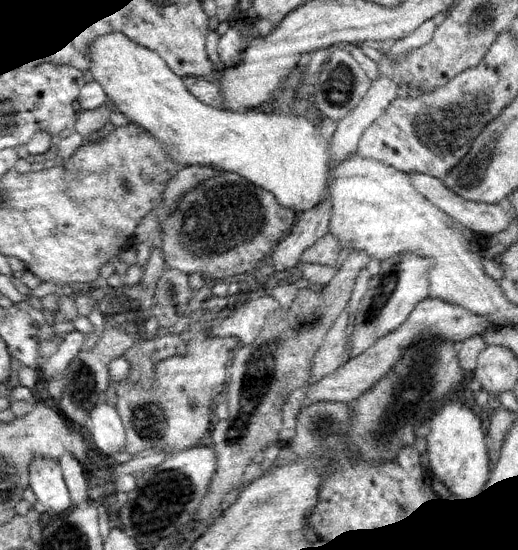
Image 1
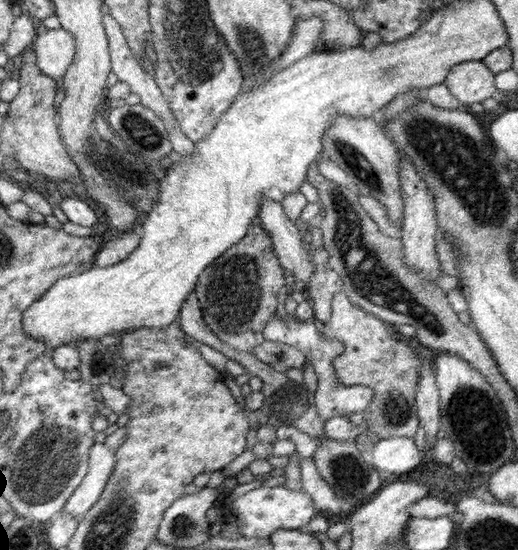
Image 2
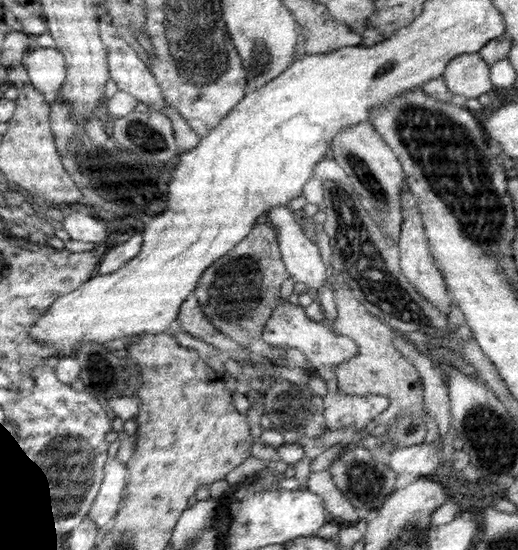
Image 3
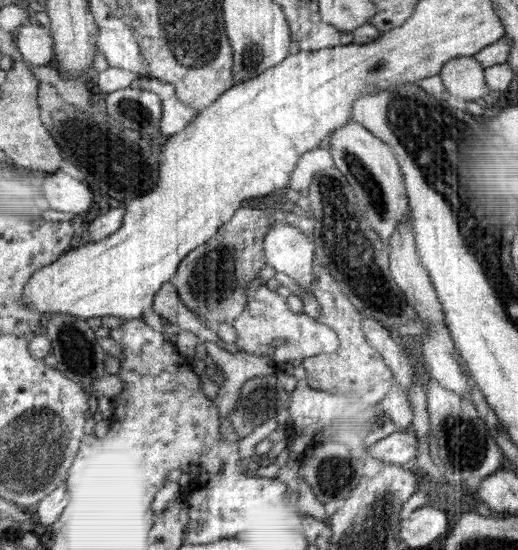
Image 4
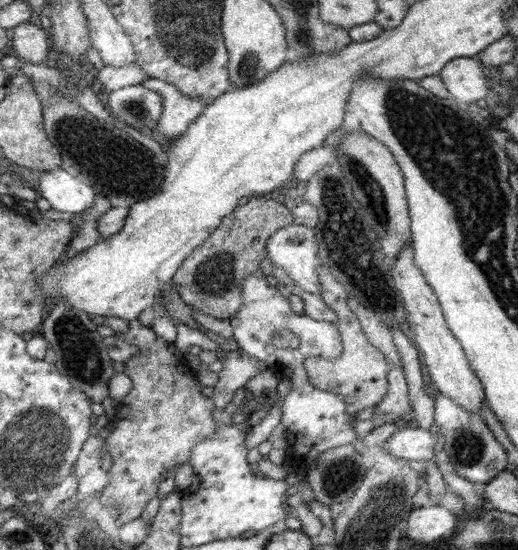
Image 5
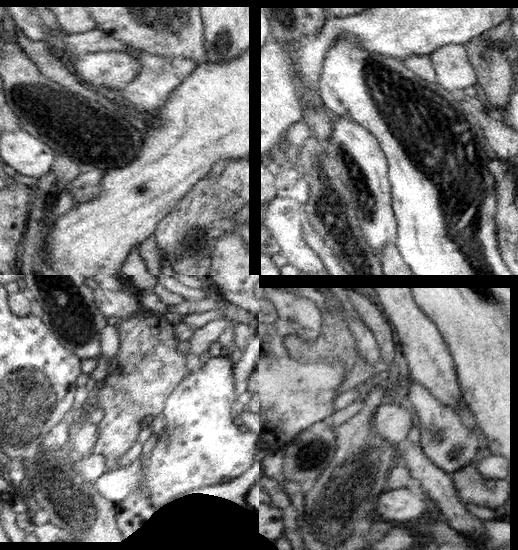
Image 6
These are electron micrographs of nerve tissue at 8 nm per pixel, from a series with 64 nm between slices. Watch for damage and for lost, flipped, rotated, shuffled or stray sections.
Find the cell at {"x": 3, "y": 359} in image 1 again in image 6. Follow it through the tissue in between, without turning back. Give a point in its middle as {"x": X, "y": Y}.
{"x": 266, "y": 522}

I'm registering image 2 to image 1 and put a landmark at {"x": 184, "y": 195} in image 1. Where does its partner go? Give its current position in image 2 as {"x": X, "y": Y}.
{"x": 200, "y": 324}

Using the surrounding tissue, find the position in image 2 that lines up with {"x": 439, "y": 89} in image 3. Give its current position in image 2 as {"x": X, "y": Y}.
{"x": 445, "y": 94}

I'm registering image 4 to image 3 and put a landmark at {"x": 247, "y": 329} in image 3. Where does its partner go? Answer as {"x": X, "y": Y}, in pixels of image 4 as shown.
{"x": 222, "y": 319}

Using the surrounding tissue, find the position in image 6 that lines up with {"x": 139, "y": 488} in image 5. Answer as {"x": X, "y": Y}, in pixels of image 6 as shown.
{"x": 120, "y": 442}

